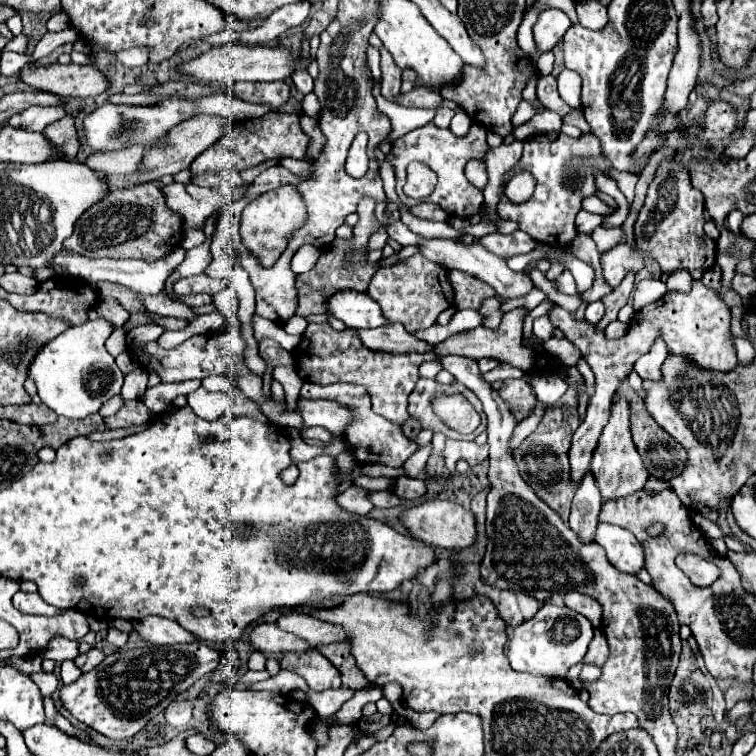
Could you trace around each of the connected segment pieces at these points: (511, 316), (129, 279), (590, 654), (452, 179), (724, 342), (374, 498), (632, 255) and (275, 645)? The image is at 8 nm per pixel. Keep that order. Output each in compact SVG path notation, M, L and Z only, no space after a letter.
M516 308L515 311L505 313L503 327L499 327L497 331L491 331L491 329L485 329L485 327L463 331L463 333L457 333L457 335L445 339L443 343L439 343L435 347L435 351L439 355L445 355L445 353L459 353L459 355L497 355L497 361L505 361L505 363L509 363L513 367L519 367L521 371L529 371L529 369L533 369L533 363L535 363L535 349L521 347L521 337L523 337L521 329L523 329L523 321L527 314L527 309Z
M177 247L175 251L171 251L171 255L167 255L167 259L157 259L155 263L145 263L143 260L119 260L112 258L94 259L85 257L85 255L79 255L75 251L67 251L67 249L61 249L59 253L55 253L55 257L51 259L51 273L53 275L61 275L61 273L69 273L73 277L79 277L87 283L96 283L97 281L108 281L122 285L126 288L133 289L133 291L139 291L139 293L161 293L163 287L165 287L165 281L167 277L173 273L173 269L185 259L185 249L183 247Z
M597 627L595 629L595 637L591 641L591 647L589 647L583 663L591 663L591 665L597 665L597 667L603 667L605 661L607 661L607 655L609 655L609 643L607 643L603 631Z
M473 122L469 132L465 137L455 137L453 133L449 133L449 129L439 129L435 127L433 123L427 123L419 129L413 129L409 131L407 135L403 135L401 139L397 139L395 143L395 159L393 159L393 165L395 165L395 177L397 177L397 195L399 199L411 207L413 199L409 199L405 193L403 193L403 181L405 181L405 169L411 161L421 161L425 165L429 165L437 177L439 177L439 183L433 191L433 195L429 197L429 201L437 203L443 207L443 211L451 217L461 217L461 219L467 219L467 217L473 217L481 203L483 203L483 191L477 189L477 187L471 187L471 183L465 179L463 175L463 167L469 159L483 159L485 151L487 151L486 142L487 129L481 127L479 123Z
M695 281L695 287L689 293L679 293L679 291L667 291L659 301L643 307L641 311L635 313L633 323L629 325L629 331L621 339L607 341L603 331L595 331L593 325L587 321L575 321L571 313L563 311L561 307L553 307L549 311L551 321L565 333L567 339L571 339L583 353L583 359L589 363L589 367L595 373L595 393L589 399L589 407L585 413L583 423L577 427L571 439L571 449L569 449L569 463L571 463L571 483L579 483L583 477L583 471L587 471L589 461L591 461L591 451L595 449L595 443L601 435L601 429L607 423L609 407L611 407L611 395L619 389L619 383L629 375L633 369L635 361L649 351L653 339L661 335L667 343L669 353L673 355L687 355L695 363L707 369L719 369L719 371L729 371L731 367L737 365L737 355L735 349L729 341L731 331L731 309L725 305L721 295L715 289L705 287L701 281Z
M369 491L369 501L375 505L375 507L395 507L399 505L399 497L391 493L391 501L389 501L389 491Z
M621 243L621 245L609 249L601 255L603 277L611 287L617 287L629 271L637 273L639 269L643 269L643 261L645 261L643 253L639 253L633 247Z
M259 623L257 627L251 629L249 643L253 645L255 651L261 651L265 655L275 655L275 653L285 653L285 651L305 651L309 645L303 643L299 637L279 631L275 623Z

